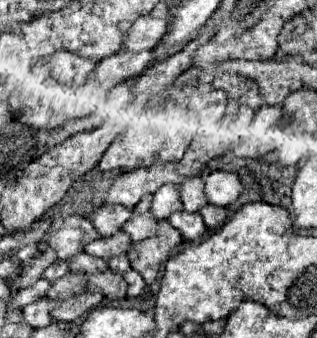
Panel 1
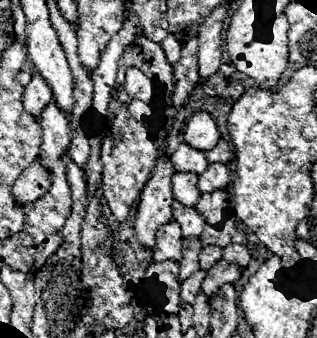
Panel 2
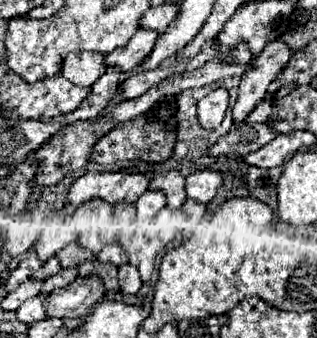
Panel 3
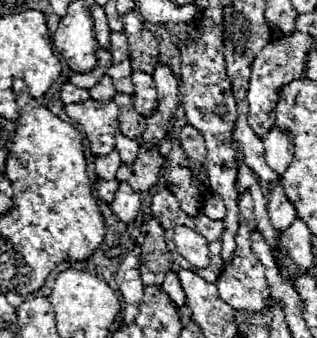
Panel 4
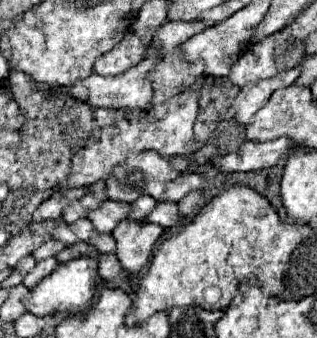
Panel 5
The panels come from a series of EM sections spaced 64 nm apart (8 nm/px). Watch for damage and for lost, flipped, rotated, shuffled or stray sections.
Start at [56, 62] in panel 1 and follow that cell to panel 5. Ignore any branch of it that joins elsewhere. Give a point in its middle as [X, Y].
[130, 52]

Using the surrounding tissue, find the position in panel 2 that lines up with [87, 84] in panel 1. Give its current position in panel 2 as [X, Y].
[51, 179]

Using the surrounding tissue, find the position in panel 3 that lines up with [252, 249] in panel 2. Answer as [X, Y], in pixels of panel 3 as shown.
[145, 292]

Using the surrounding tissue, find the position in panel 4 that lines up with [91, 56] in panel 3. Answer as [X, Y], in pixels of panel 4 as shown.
[286, 155]

